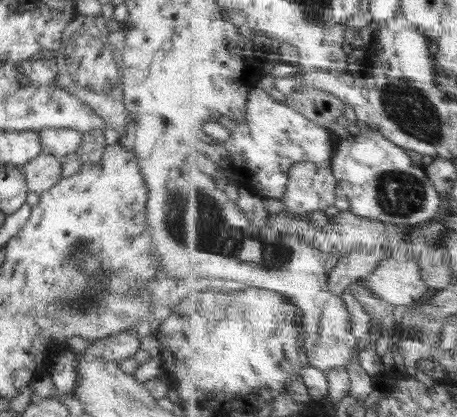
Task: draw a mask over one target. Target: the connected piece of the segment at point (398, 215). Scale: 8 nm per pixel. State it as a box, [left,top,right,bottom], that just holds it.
[330,129,441,227]

